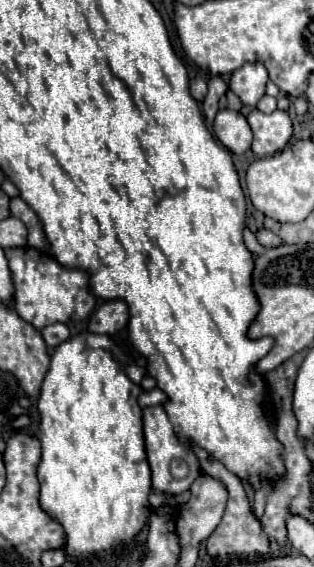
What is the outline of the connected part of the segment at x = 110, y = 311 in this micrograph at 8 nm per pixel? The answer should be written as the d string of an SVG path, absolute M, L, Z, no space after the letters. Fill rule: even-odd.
M122 300L104 302L100 308L96 308L88 320L86 330L94 334L114 336L118 330L124 330L128 324L128 306ZM120 324L120 328L118 328Z

